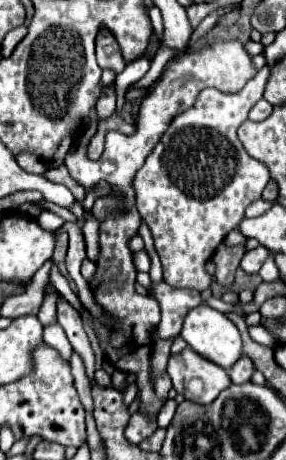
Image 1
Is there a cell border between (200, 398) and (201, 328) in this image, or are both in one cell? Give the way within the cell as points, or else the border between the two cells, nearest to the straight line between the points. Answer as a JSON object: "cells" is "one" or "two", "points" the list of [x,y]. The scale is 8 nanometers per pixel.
{"cells":"two","points":[[188,347],[191,347],[197,354],[204,356],[207,360],[218,364],[221,368],[228,371]]}

